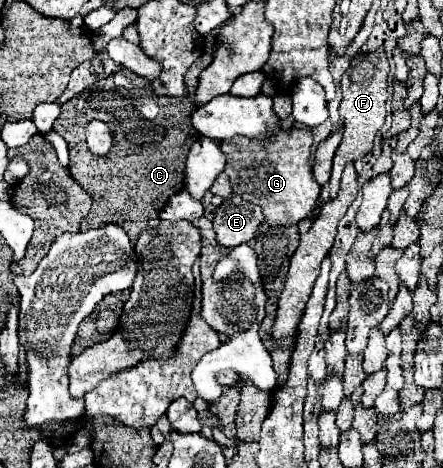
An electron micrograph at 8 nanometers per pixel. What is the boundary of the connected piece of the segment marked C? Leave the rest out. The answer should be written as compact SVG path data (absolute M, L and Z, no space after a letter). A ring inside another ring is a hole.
M125 67L61 105L61 117L53 129L69 145L71 177L93 199L91 213L81 223L81 231L115 223L137 243L141 231L159 225L159 213L167 199L183 189L187 151L197 139L197 131L189 121L193 109L193 99L155 95L147 79L133 75ZM93 119L103 119L113 133L112 148L103 161L91 155L85 143L85 127Z

